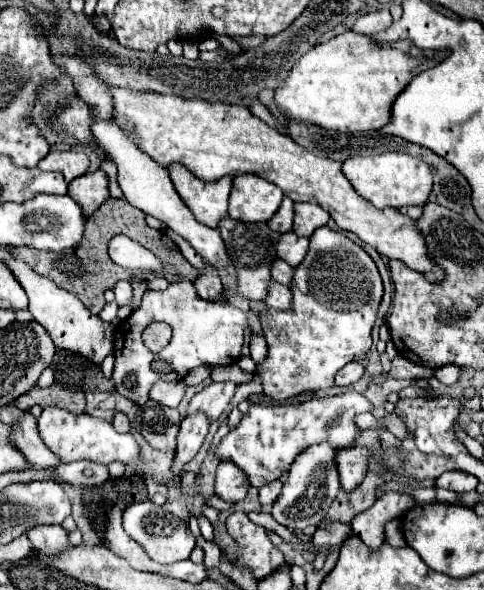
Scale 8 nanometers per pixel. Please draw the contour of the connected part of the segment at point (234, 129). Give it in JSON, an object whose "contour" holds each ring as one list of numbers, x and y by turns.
{"contour":[[111,86,111,94,115,100,115,122,129,130,137,146,151,154,161,166,167,168,171,162,181,162,197,178,207,182,219,180,227,174,259,174,277,184,293,202,313,202,323,206,339,228,357,234,381,256,405,262,411,270,425,274,429,282,437,284,443,280,443,268,439,268,429,256,415,220,403,216,397,208,375,208,355,192,339,162,311,154,289,136,279,134,261,118,253,116,251,110,245,110,243,106,209,104,205,100,183,100,169,94,133,92,115,86]]}

